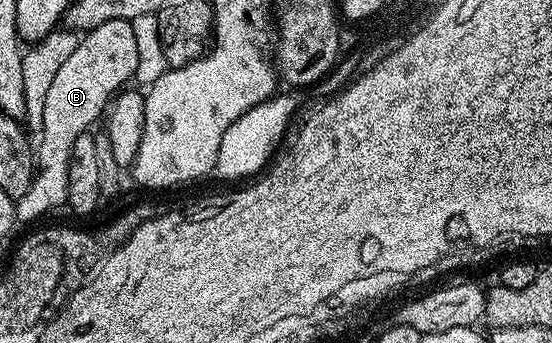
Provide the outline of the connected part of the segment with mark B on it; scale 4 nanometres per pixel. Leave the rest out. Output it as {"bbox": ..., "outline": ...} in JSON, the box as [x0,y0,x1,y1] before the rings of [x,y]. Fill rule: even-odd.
{"bbox":[16,19,138,224],"outline":[[[117,19],[116,21],[104,21],[104,25],[96,25],[96,29],[85,32],[79,38],[76,49],[72,49],[72,57],[68,57],[68,61],[64,61],[64,65],[60,65],[60,73],[56,73],[56,78],[52,81],[52,86],[48,88],[48,97],[44,100],[44,105],[40,109],[42,115],[42,144],[37,144],[36,147],[36,174],[32,185],[28,189],[28,193],[24,193],[24,197],[20,197],[16,201],[16,219],[19,224],[30,223],[33,219],[38,219],[41,215],[46,215],[49,211],[54,211],[57,207],[65,208],[67,206],[66,198],[68,197],[68,163],[72,157],[72,145],[76,145],[76,137],[87,134],[91,130],[90,126],[97,121],[98,118],[103,118],[104,112],[109,108],[115,95],[119,94],[127,86],[126,82],[131,82],[134,79],[134,70],[136,69],[136,61],[138,54],[136,53],[136,37],[132,34],[132,22],[129,19]]]}

